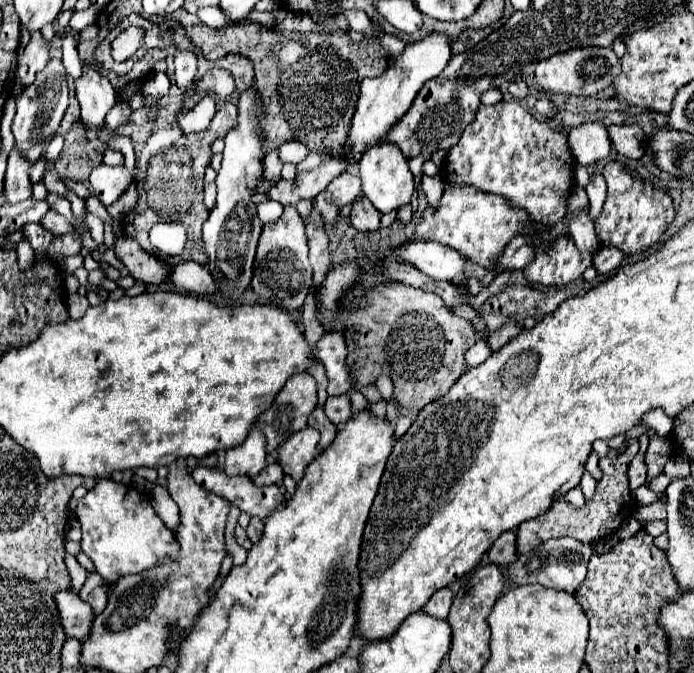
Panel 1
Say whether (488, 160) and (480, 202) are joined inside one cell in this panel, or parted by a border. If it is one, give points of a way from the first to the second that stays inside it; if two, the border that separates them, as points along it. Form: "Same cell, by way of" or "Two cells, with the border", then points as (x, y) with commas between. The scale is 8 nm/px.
Two cells, with the border (445, 185), (456, 184), (458, 187), (473, 187), (490, 195), (502, 196), (506, 199), (508, 207), (522, 209), (522, 211), (529, 214), (532, 221)

